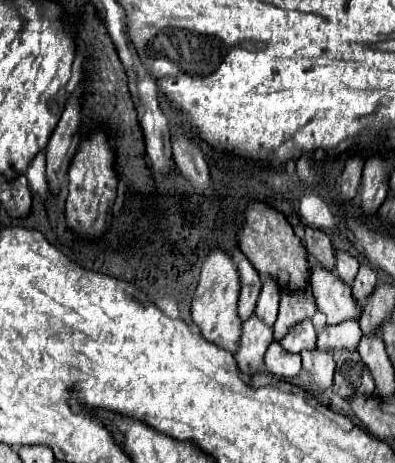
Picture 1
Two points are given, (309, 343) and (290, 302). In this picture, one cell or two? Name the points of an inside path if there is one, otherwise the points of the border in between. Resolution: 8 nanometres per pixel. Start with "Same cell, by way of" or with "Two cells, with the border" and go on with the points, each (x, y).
Two cells, with the border (280, 342), (282, 338), (286, 337), (286, 334), (290, 333), (291, 329), (294, 329), (294, 326), (301, 324), (307, 319), (311, 320)

